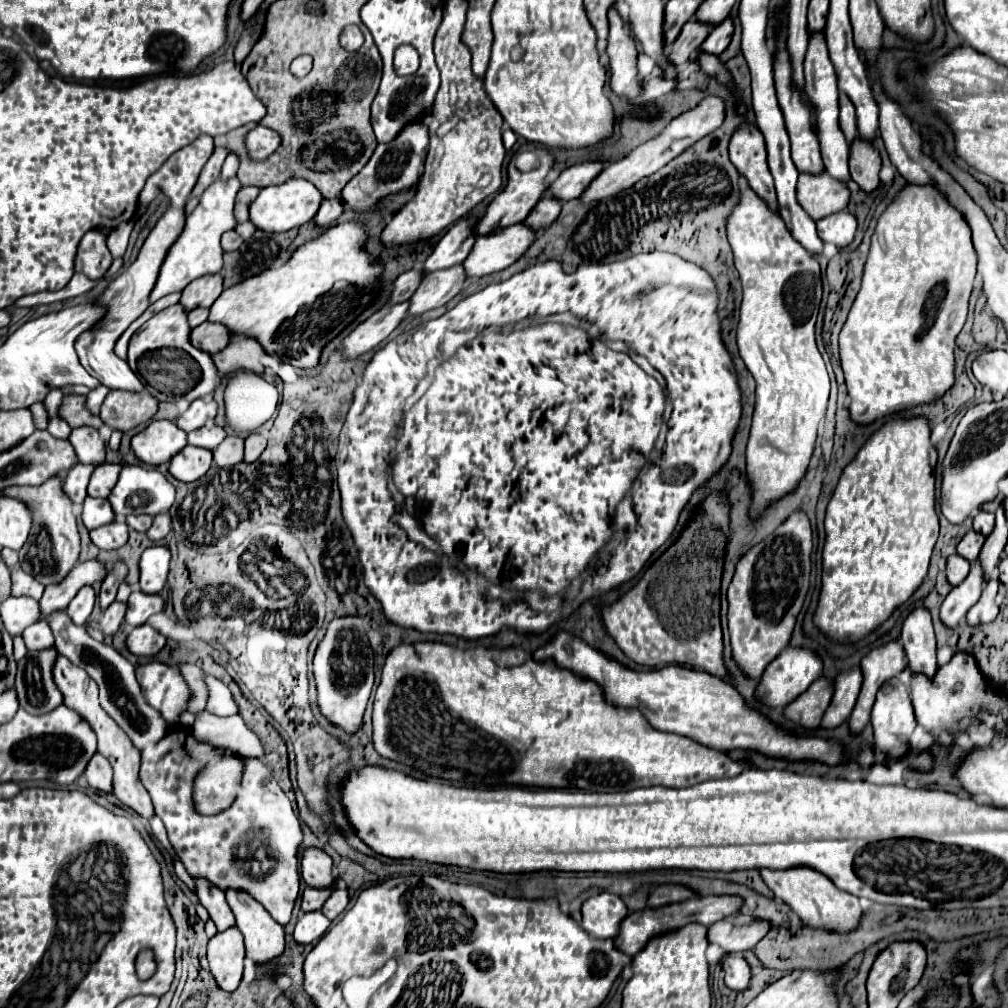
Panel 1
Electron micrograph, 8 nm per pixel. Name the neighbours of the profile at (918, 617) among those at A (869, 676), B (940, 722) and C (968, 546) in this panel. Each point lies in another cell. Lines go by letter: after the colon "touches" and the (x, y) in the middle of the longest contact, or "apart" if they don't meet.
A: touches (904, 652)
B: touches (925, 675)
C: apart

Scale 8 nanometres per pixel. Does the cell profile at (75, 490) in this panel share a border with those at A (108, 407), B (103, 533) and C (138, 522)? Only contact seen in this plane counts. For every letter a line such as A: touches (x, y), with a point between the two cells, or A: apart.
A: apart
B: apart
C: apart

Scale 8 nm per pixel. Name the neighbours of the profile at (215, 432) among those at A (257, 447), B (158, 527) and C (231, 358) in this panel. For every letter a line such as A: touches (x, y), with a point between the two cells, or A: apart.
A: apart
B: apart
C: apart

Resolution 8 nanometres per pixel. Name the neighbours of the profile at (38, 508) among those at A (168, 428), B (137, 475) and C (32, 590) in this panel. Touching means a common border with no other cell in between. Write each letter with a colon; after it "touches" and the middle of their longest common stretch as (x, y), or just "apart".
A: apart
B: apart
C: touches (32, 575)

